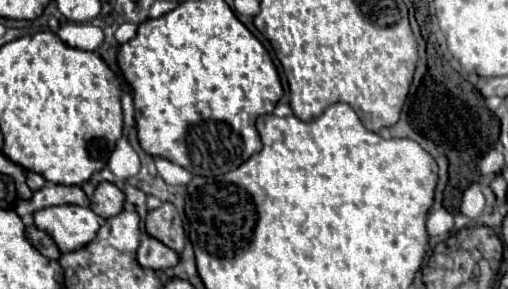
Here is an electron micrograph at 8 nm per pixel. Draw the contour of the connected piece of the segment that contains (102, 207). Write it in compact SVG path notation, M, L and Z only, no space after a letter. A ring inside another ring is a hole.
M101 182L91 198L91 210L101 218L111 218L123 210L125 194L111 182Z

